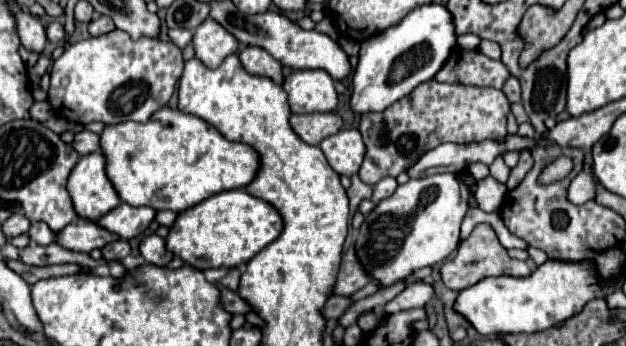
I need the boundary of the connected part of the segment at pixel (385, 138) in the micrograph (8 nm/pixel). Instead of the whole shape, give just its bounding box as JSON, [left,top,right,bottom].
[358,79,510,185]

